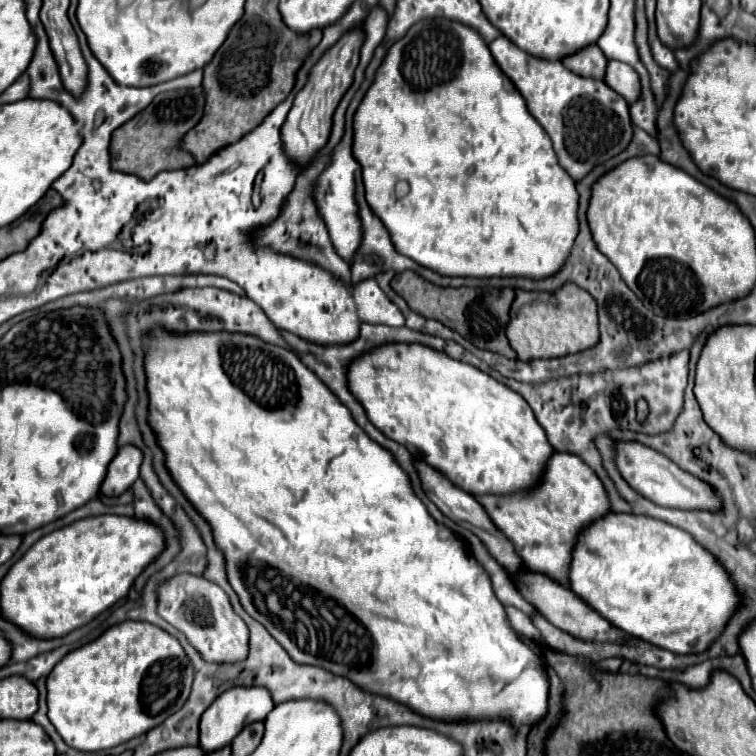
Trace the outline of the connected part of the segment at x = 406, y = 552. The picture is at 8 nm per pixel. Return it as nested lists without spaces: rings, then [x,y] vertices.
[[[156,326],[144,338],[144,372],[148,424],[166,456],[166,470],[196,512],[210,524],[216,548],[226,562],[228,584],[238,594],[242,608],[276,638],[294,662],[320,666],[336,676],[344,676],[358,688],[388,696],[428,718],[462,720],[500,716],[514,726],[520,726],[536,724],[546,716],[548,678],[542,670],[542,662],[536,656],[536,650],[526,646],[508,624],[504,606],[496,600],[488,574],[470,556],[458,536],[430,518],[426,506],[412,492],[406,472],[394,462],[390,452],[374,444],[374,440],[368,440],[366,432],[362,432],[350,416],[350,410],[340,404],[340,400],[298,360],[294,352],[276,344],[266,344],[264,340],[258,340],[258,336],[236,332],[174,332]]]

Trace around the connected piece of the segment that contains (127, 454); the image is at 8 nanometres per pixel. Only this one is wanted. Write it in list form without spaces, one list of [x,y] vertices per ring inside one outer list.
[[[122,446],[112,458],[112,464],[108,464],[108,472],[98,496],[120,496],[122,492],[126,492],[138,478],[140,464],[142,452],[134,446]]]

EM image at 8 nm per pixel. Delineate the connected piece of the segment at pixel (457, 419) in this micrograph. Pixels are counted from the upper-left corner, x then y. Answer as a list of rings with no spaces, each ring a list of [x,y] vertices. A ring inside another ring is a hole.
[[[386,344],[386,348],[378,348],[378,352],[370,352],[370,356],[360,356],[354,364],[350,364],[350,392],[354,392],[354,396],[358,396],[358,402],[366,408],[366,416],[372,420],[372,424],[378,430],[382,430],[382,434],[386,434],[388,438],[406,446],[414,458],[424,460],[430,466],[438,468],[442,474],[446,474],[448,480],[452,480],[452,484],[456,484],[458,488],[462,488],[468,494],[482,494],[482,492],[484,494],[510,494],[516,490],[530,488],[530,486],[534,486],[534,482],[540,480],[544,464],[550,458],[550,454],[554,452],[552,446],[548,444],[544,430],[538,426],[538,422],[532,414],[532,408],[526,404],[526,400],[522,400],[522,396],[518,396],[506,384],[494,380],[490,374],[486,374],[466,362],[454,360],[454,358],[446,356],[446,352],[438,352],[438,350],[426,348],[422,344]]]

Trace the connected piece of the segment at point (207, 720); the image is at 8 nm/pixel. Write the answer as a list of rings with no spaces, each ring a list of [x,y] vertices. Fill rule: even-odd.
[[[234,686],[230,688],[226,694],[218,696],[208,710],[202,714],[200,720],[200,748],[204,752],[214,752],[218,748],[228,746],[234,736],[252,722],[264,720],[268,716],[268,712],[274,708],[272,696],[268,692],[268,688],[254,688],[254,686]]]

